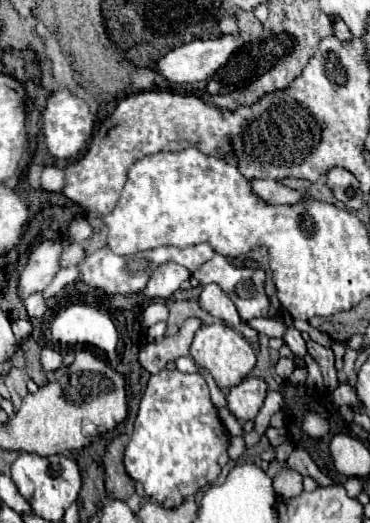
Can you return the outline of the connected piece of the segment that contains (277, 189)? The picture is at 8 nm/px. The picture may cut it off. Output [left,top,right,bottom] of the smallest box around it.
[252,180,306,204]

